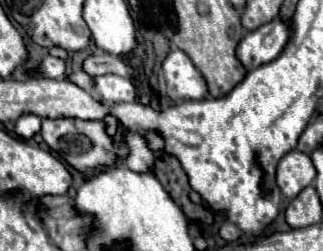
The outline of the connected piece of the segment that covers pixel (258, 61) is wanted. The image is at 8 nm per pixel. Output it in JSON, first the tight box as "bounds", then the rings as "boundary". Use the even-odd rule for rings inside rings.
{"bounds":[237,17,291,69],"boundary":[[[275,17],[271,23],[261,25],[259,29],[247,33],[241,39],[237,47],[237,57],[247,69],[261,67],[277,59],[277,55],[281,55],[281,51],[289,43],[289,37],[291,37],[291,23]]]}

